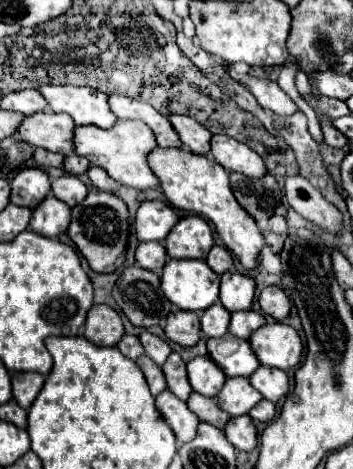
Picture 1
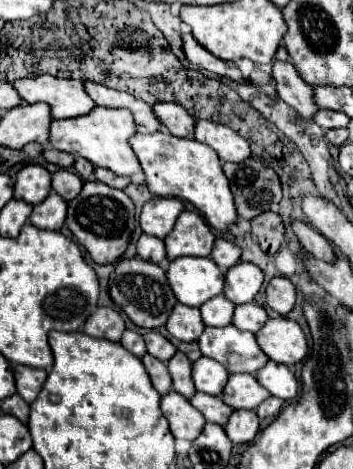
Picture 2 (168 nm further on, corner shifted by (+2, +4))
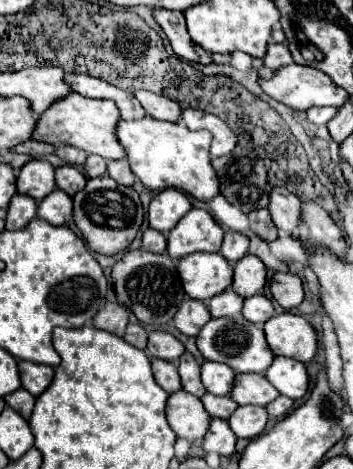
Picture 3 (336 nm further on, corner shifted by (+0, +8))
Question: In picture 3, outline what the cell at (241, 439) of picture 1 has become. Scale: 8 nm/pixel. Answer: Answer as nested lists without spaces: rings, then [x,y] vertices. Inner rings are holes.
[[[239,406],[229,418],[229,428],[237,438],[255,438],[267,424],[267,410],[263,406]]]

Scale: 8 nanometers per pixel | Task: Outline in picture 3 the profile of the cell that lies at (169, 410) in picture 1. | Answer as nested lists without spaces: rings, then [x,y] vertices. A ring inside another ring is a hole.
[[[179,390],[167,398],[167,422],[173,432],[189,442],[203,438],[209,428],[209,412],[201,400],[185,390]]]

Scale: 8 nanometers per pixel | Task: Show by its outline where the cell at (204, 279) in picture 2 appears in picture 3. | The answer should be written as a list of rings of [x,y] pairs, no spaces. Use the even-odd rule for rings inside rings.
[[[189,254],[177,266],[185,292],[195,300],[209,300],[227,290],[233,280],[233,266],[221,254]]]

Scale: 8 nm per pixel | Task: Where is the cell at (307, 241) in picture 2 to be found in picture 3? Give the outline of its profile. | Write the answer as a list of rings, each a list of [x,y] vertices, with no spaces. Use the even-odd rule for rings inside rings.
[[[273,188],[269,210],[275,226],[287,234],[293,234],[293,226],[301,220],[301,200],[287,188]]]

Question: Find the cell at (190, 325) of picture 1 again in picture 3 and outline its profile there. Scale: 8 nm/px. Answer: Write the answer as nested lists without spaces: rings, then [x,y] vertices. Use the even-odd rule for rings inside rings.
[[[187,298],[187,300],[183,300],[183,304],[177,310],[177,314],[173,318],[173,326],[185,336],[197,336],[199,328],[203,328],[203,324],[207,324],[207,320],[211,320],[211,314],[209,314],[205,302]]]

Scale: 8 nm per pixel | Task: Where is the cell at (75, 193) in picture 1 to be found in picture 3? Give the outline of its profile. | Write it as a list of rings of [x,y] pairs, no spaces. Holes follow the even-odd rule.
[[[65,164],[65,166],[61,166],[61,168],[55,170],[55,180],[57,180],[57,188],[59,190],[67,192],[69,196],[73,196],[75,192],[79,192],[79,190],[85,188],[87,176],[79,168]]]

